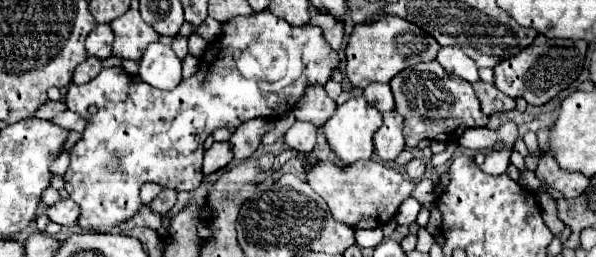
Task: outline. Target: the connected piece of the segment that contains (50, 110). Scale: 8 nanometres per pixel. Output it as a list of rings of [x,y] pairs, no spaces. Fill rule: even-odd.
[[[48,100],[46,104],[42,104],[38,110],[36,110],[36,118],[44,118],[44,120],[50,120],[50,116],[58,114],[58,112],[64,112],[66,110],[66,104],[64,102],[52,102]]]

